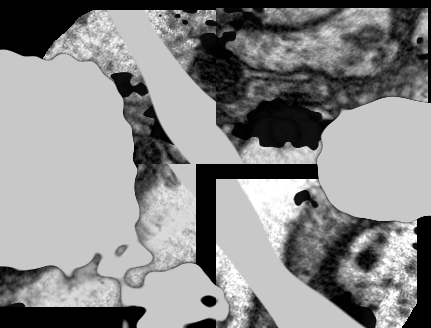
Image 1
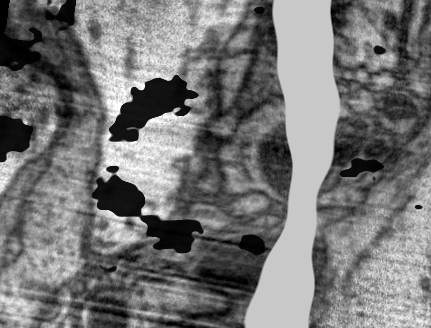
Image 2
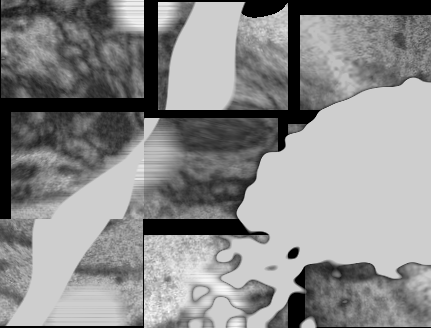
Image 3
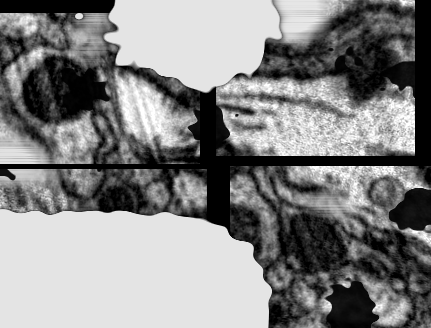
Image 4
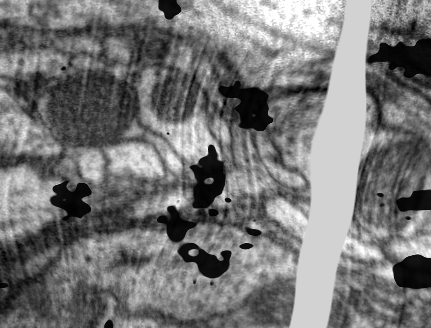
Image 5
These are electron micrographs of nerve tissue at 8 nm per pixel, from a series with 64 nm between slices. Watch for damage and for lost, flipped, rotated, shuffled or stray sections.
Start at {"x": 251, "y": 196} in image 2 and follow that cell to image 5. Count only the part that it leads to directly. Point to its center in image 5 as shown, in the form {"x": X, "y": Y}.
{"x": 219, "y": 127}

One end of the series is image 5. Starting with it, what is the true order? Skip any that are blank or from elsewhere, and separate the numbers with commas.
5, 4, 3, 2, 1

